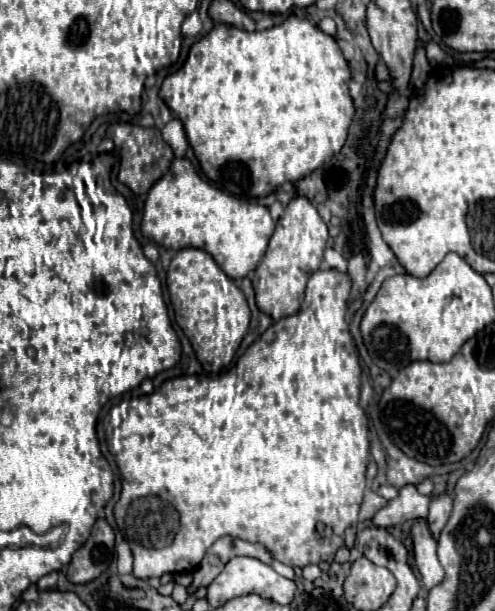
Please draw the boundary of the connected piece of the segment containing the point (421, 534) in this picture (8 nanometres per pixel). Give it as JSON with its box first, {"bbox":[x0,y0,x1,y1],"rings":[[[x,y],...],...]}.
{"bbox":[412,520,444,590],"rings":[[[416,520],[412,528],[412,538],[414,538],[414,560],[416,568],[420,570],[422,584],[426,590],[432,586],[438,586],[444,578],[444,570],[438,562],[436,556],[436,540],[432,538],[426,520]]]}

